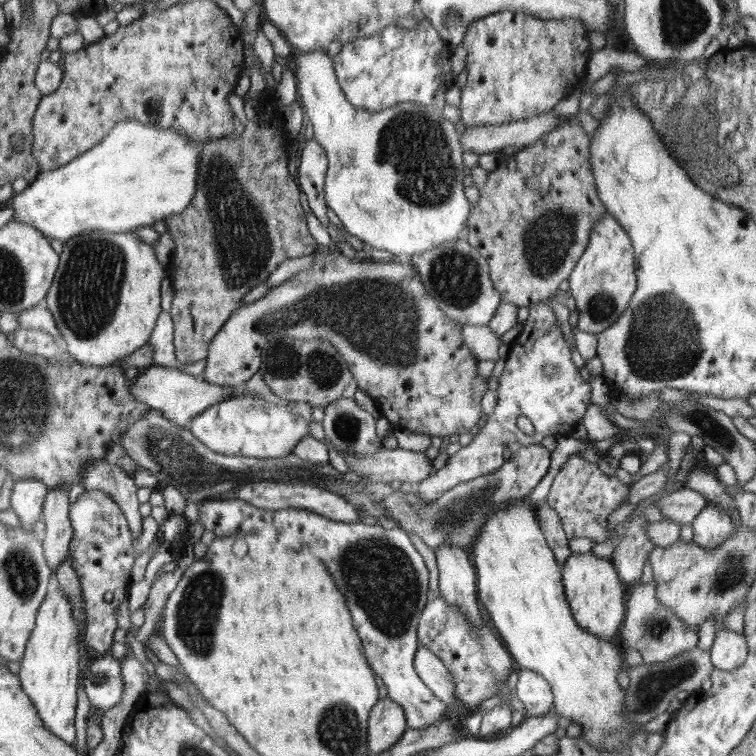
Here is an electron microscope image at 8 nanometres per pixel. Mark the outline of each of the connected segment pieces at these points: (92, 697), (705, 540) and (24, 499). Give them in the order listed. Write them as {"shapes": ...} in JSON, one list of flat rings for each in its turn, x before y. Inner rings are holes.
{"shapes":[[[101,658,91,662,83,676,83,692,93,710,113,710,121,702,121,676,117,660]],[[707,502,707,506,703,506,691,522,693,542,701,548,717,548,725,538,731,536,733,526,735,524,729,520,727,514]],[[15,480,11,492,11,508,19,516,19,528,33,532,33,524,43,514,47,486,41,480]]]}

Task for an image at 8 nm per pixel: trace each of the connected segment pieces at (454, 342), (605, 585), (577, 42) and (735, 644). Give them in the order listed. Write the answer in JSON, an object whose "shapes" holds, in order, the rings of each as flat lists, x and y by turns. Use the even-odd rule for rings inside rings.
{"shapes":[[[317,246,315,254,311,254,315,260,313,260,313,266,309,270,303,270,299,272,297,276,293,276,291,280,287,280,283,286,279,288,271,288,265,298,261,300,255,300,247,306,241,306,239,310,235,310,235,314,231,314,231,318,227,318,227,322,223,324,223,328,219,330,219,334,215,334,215,340,211,342,211,350,207,350,207,358,205,358,205,368,203,368,203,374,201,378,209,384,217,384,217,386,231,386,231,388,243,388,243,384,255,374,259,372,259,366,261,366,261,350,263,346,267,346,267,342,275,340,275,338,283,338,283,336,291,336,291,338,297,338,297,340,325,340,325,342,331,342,339,354,345,358,351,374,355,376,357,380,357,386,361,392,367,392,373,400,375,400,375,406,379,408,379,414,383,418,387,418,387,422,393,424,393,432,411,432,411,434,423,434,423,436,439,436,443,440,447,440,451,434,467,434,467,432,473,432,475,430,475,424,479,422,481,418,481,400,487,392,487,380,479,378,477,376,477,360,471,356,471,350,467,348,467,344,463,342,463,336,461,336,461,324,449,320,443,310,439,310,439,306,425,294,423,290,423,284,419,280,419,274,415,270,413,264,401,264,401,262,375,262,371,258,363,258,363,260,351,260,351,258,345,258,341,256,341,252,331,252,331,248,323,248,323,246]],[[591,552,589,554,571,554,561,570,561,582,565,588,565,598,571,608,573,620,581,630,591,634,599,640,615,638,615,632,619,630,623,616,625,616,625,604,623,604,623,588,621,580,617,576,617,570,613,564,605,558,597,558]],[[497,12,483,16,469,24,461,46,467,52,467,84,461,92,461,116,459,120,465,128,477,126,505,126,519,120,535,118,569,96,575,88,581,88,585,80,587,62,591,48,587,42,587,32,581,20,539,20,523,12]],[[725,628,717,630,709,652,711,666,721,672,733,672,745,662,745,658,747,658,747,640,743,638,743,634,735,634]]]}

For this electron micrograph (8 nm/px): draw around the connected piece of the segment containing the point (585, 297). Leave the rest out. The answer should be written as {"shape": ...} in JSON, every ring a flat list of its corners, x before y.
{"shape":[[609,214,603,216,599,222,595,222,589,234,589,244,581,254,581,258,577,260,567,280,571,290,569,306,579,312,575,330,601,334,627,310,633,298,633,292,637,288,633,252,635,250,631,246,629,236,621,230,621,226]]}

